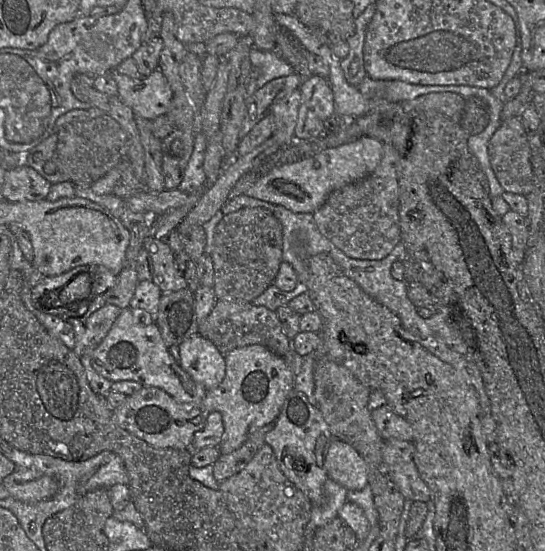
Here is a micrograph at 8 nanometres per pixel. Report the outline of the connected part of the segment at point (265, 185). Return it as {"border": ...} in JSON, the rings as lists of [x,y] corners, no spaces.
{"border":[[[361,138],[335,148],[329,148],[309,158],[274,168],[261,176],[246,195],[281,205],[294,213],[314,213],[335,189],[370,175],[382,158],[382,142],[375,138]]]}

